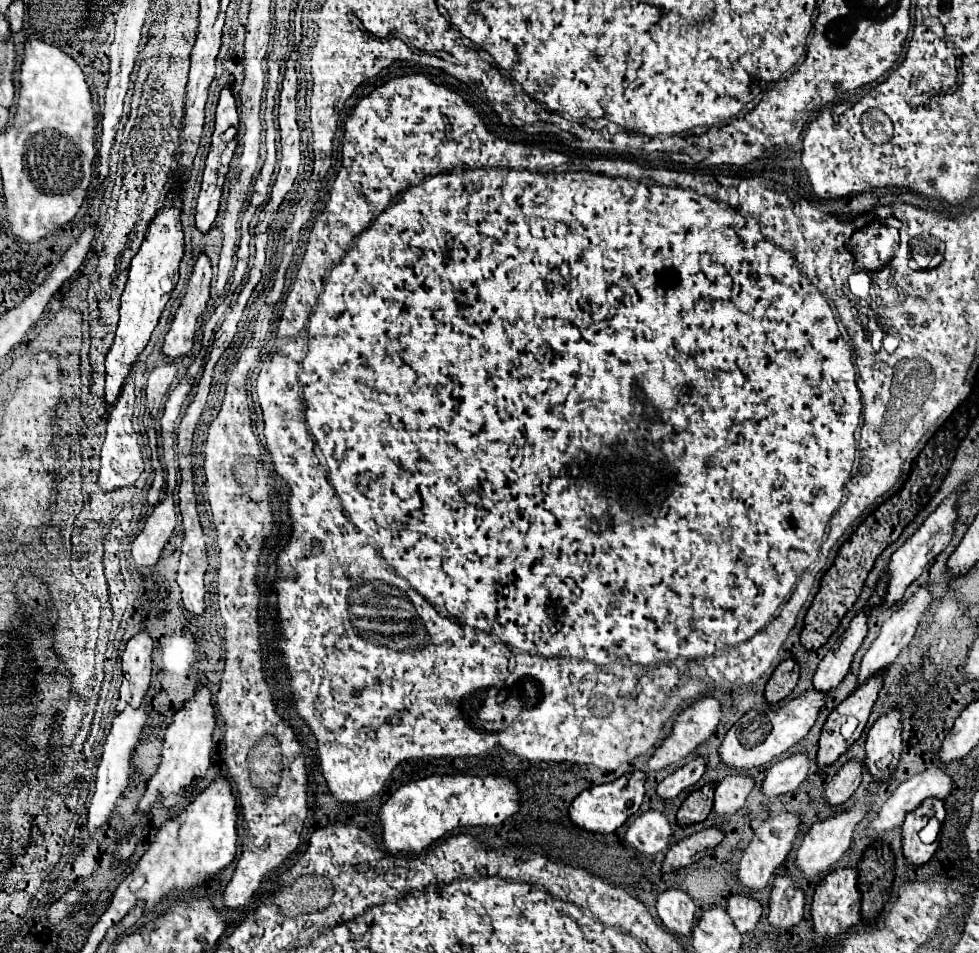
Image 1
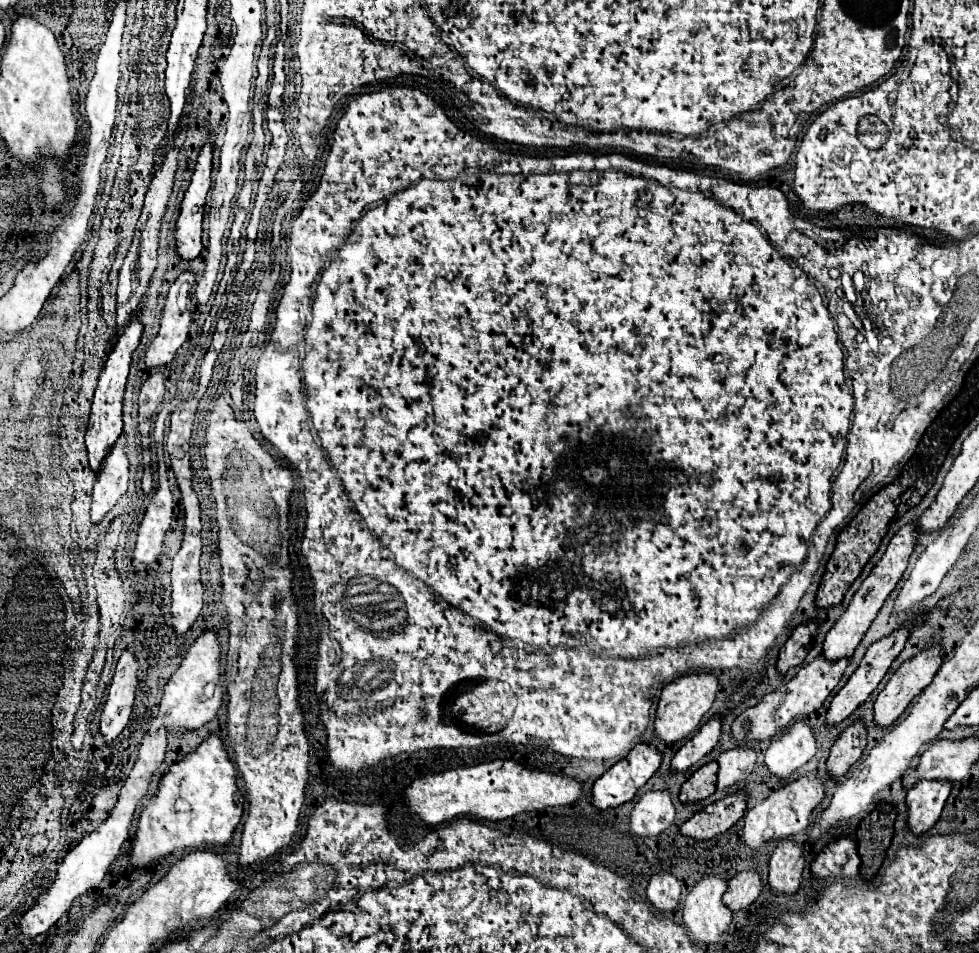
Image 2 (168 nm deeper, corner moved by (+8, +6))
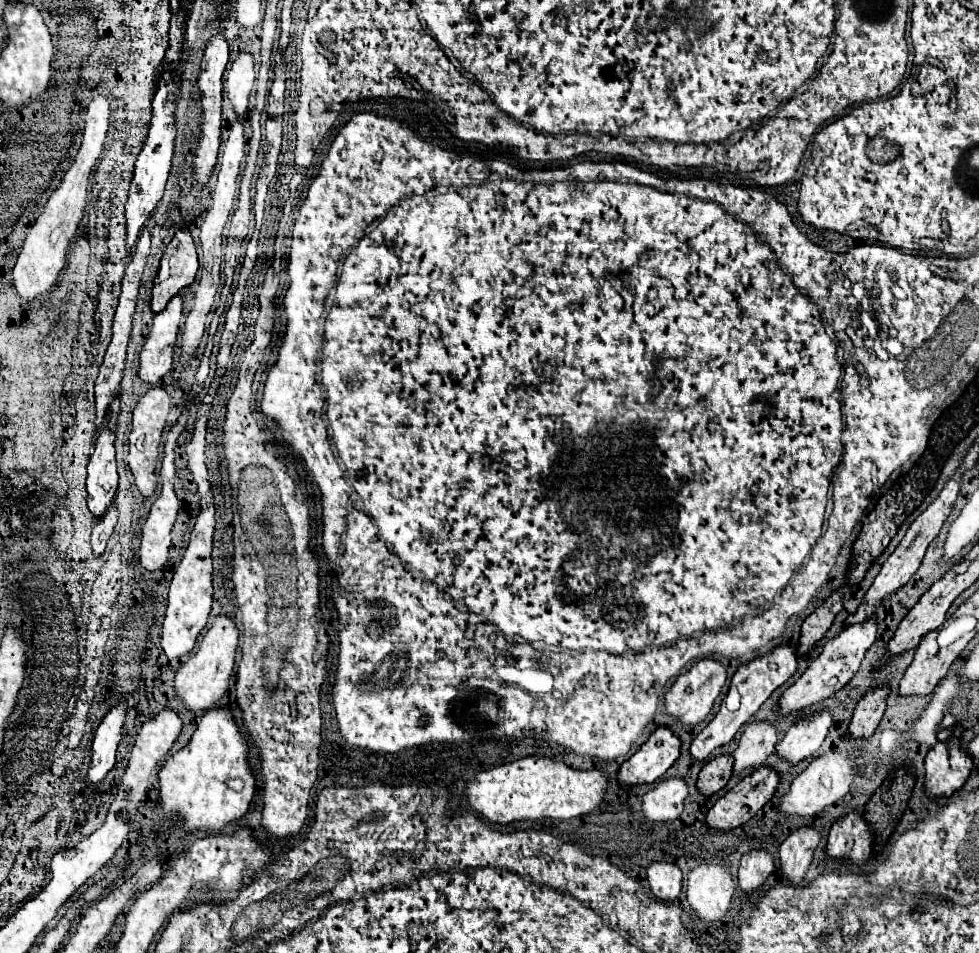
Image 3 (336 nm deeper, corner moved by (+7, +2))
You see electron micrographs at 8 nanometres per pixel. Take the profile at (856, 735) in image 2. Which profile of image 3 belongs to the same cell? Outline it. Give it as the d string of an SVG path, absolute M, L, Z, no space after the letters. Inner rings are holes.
M877 686L869 690L859 702L853 712L853 720L849 726L849 732L853 738L869 738L873 736L875 728L879 726L883 712L887 708L887 696L889 696L889 686Z

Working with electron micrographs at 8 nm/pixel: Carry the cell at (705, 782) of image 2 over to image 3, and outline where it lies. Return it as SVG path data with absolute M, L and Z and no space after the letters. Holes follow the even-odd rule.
M721 754L713 760L709 760L697 778L697 788L701 794L711 796L715 792L719 792L731 778L733 772L733 756L731 754Z

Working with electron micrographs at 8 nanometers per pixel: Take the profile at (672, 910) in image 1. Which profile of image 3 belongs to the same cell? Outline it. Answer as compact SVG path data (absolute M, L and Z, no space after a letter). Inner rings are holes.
M667 860L651 862L647 866L647 880L651 886L651 892L665 902L671 902L681 892L681 870L677 864L671 864Z

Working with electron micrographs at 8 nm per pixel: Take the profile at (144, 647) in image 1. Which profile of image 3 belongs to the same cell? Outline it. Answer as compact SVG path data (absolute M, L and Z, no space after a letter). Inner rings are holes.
M119 700L119 704L99 724L91 742L91 764L85 780L87 784L101 782L107 776L107 772L115 766L115 752L123 734L121 726L125 722L125 710L127 702Z

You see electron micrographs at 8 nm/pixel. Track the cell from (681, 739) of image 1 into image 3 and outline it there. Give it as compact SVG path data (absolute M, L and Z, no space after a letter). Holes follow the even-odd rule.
M711 658L695 662L685 674L681 674L675 680L671 690L667 692L667 696L665 696L667 712L673 714L675 718L679 718L683 724L691 724L691 726L699 724L711 712L713 702L719 696L725 680L727 680L727 670L725 670L725 666L721 662L711 660Z

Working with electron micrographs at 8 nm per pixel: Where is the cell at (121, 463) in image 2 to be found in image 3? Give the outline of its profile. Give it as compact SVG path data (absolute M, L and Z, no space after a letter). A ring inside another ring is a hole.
M113 504L113 506L105 512L105 516L103 516L101 520L97 520L95 526L93 526L91 548L93 548L93 554L95 554L95 556L101 556L101 554L105 552L105 544L107 544L111 532L113 532L115 524L117 524L117 506Z

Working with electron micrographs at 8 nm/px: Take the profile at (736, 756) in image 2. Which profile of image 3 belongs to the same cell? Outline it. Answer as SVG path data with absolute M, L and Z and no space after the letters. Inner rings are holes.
M757 720L745 726L739 748L733 752L735 764L733 772L741 772L743 768L759 768L765 764L765 758L773 754L777 746L777 728L769 720Z

